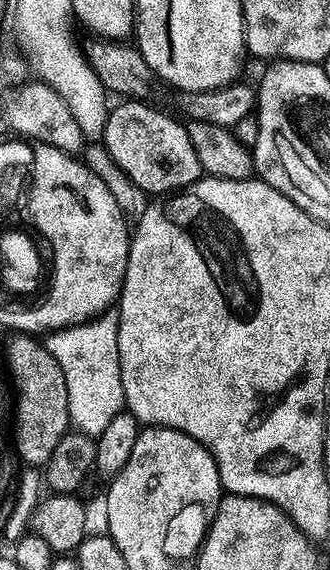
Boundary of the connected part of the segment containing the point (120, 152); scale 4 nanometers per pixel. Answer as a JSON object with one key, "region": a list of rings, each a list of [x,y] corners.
{"region":[[[123,100],[120,106],[110,107],[110,114],[105,124],[101,142],[107,147],[112,157],[121,169],[127,174],[129,180],[140,187],[148,196],[166,196],[191,186],[204,177],[201,160],[197,160],[197,152],[193,152],[193,143],[189,140],[186,125],[178,117],[170,118],[151,106],[146,106],[143,100]]]}

